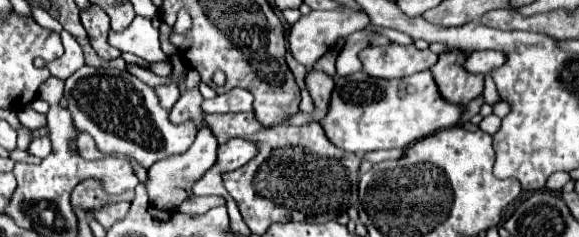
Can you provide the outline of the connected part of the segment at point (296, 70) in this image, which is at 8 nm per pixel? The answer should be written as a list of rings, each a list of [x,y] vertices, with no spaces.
[[[287,51],[287,55],[285,55],[285,59],[287,59],[287,65],[289,65],[291,73],[295,75],[295,81],[297,81],[297,85],[299,85],[299,89],[305,89],[303,79],[305,79],[305,71],[307,71],[307,67],[301,65],[301,63],[297,63],[297,61],[293,59],[293,55],[289,55],[289,51]]]

